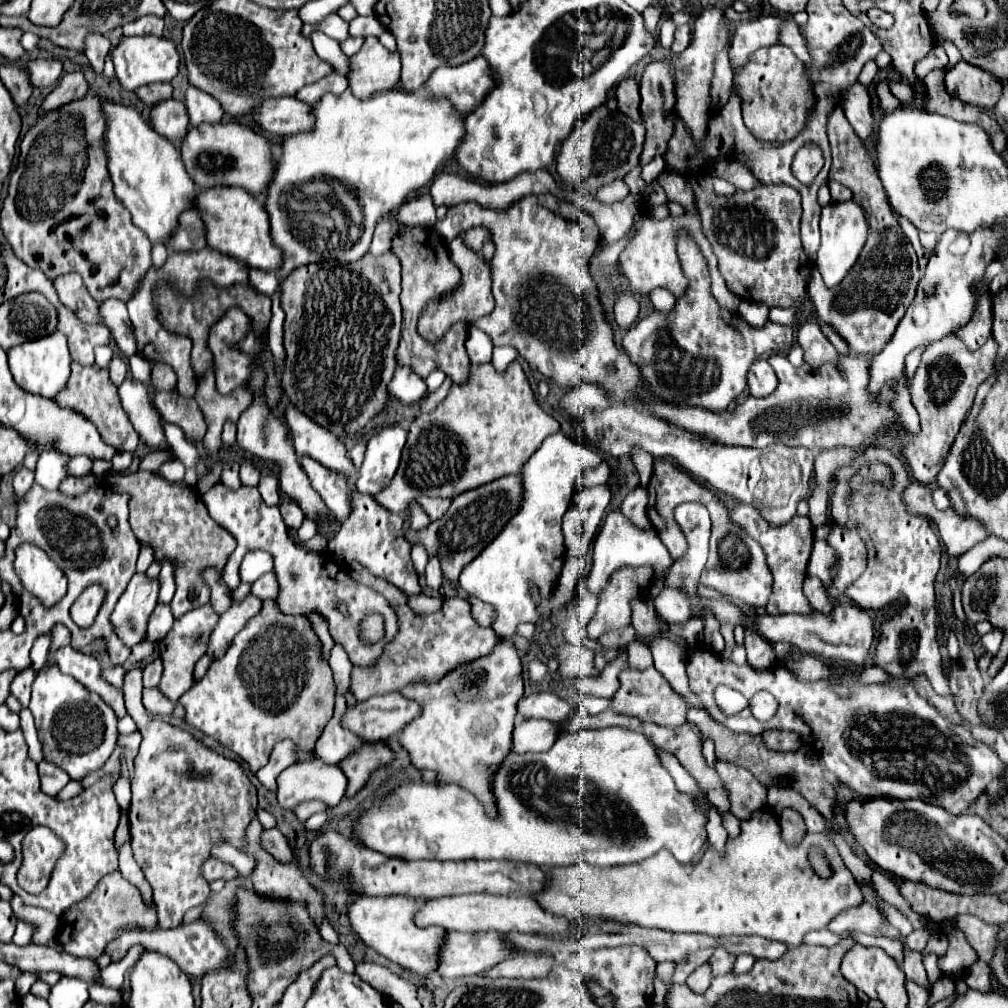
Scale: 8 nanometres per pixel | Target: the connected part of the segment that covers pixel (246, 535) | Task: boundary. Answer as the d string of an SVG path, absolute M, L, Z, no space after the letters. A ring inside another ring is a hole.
M215 484L211 490L203 494L203 502L209 510L209 516L223 526L229 534L235 536L237 548L227 560L227 566L223 568L223 578L225 584L235 590L240 585L241 579L239 568L243 556L249 550L265 550L273 556L275 560L275 574L279 582L279 596L277 596L277 608L283 614L295 614L295 616L309 616L313 612L321 614L327 624L333 640L341 644L351 660L353 666L359 668L371 668L383 654L383 646L363 646L359 642L359 618L363 614L379 612L385 616L385 642L389 640L389 634L397 634L399 630L399 620L391 604L373 588L357 582L357 580L339 580L339 578L349 578L345 574L343 566L337 566L337 562L327 554L327 552L311 552L305 550L303 546L295 544L289 536L289 528L283 522L283 516L277 506L267 506L257 490L257 486L241 486L239 490L231 490L223 484ZM345 600L347 602L347 614L343 616L337 610L337 602Z

